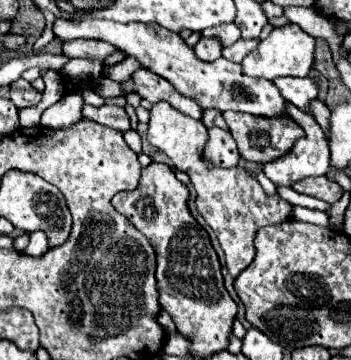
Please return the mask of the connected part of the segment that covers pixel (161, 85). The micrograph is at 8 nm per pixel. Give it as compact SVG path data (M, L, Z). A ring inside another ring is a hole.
M147 68L135 70L131 74L131 82L135 86L135 92L141 98L147 98L151 104L159 102L159 100L167 100L179 112L189 114L195 120L201 120L201 112L203 112L201 106L195 100L179 94L167 80L163 80L161 76L155 76L151 70L147 70Z

